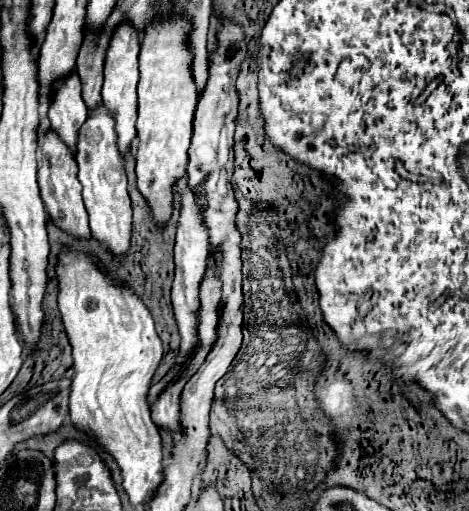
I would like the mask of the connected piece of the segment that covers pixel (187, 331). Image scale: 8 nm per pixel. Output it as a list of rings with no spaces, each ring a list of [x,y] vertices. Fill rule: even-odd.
[[[176,182],[176,192],[180,194],[180,218],[178,218],[178,230],[176,230],[176,244],[174,244],[174,264],[176,264],[176,278],[172,284],[172,304],[174,304],[174,314],[178,320],[182,344],[180,344],[180,354],[172,366],[179,368],[186,360],[186,354],[194,348],[196,344],[196,310],[198,310],[198,286],[200,280],[204,278],[206,270],[206,256],[208,256],[208,228],[204,226],[204,210],[206,202],[198,194],[192,194],[192,188],[188,184]]]

